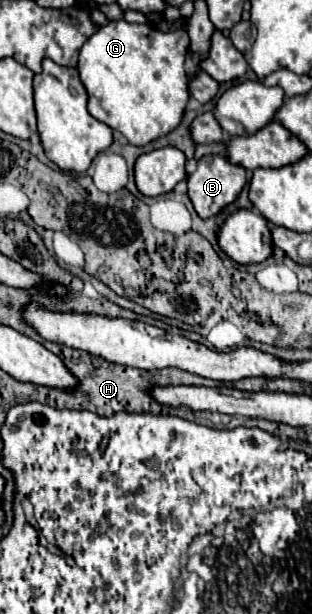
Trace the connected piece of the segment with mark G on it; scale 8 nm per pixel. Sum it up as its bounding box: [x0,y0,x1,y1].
[78,19,190,145]

